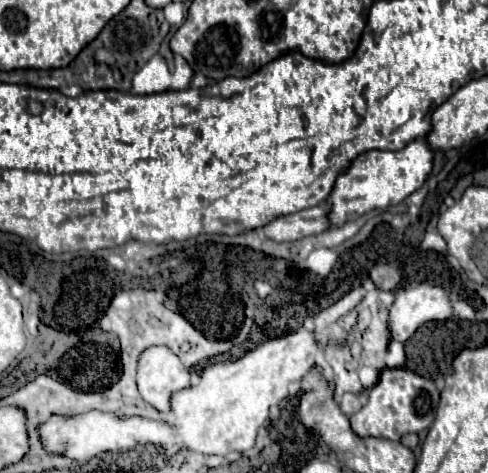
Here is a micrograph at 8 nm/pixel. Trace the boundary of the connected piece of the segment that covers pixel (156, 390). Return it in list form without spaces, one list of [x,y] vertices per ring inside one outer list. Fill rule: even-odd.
[[[150,346],[138,358],[136,382],[148,404],[170,414],[170,394],[190,386],[190,374],[168,346]]]

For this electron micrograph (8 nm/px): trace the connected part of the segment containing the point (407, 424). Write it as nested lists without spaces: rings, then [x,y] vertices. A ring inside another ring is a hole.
[[[386,368],[380,374],[380,380],[374,388],[368,390],[368,404],[350,416],[352,430],[358,436],[380,436],[388,440],[400,440],[408,432],[426,430],[436,416],[440,392],[436,384],[428,378],[422,378],[406,368]]]

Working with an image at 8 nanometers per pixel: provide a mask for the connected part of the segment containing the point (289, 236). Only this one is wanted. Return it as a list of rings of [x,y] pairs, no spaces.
[[[318,204],[294,214],[278,216],[270,220],[266,226],[262,226],[262,232],[266,238],[274,242],[294,242],[312,234],[320,234],[326,228],[328,226],[326,218],[322,218],[322,204]]]

